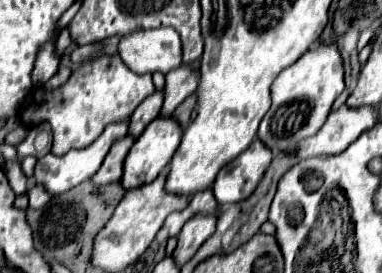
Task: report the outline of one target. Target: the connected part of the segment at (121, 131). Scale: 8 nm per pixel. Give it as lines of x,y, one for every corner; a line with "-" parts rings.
117,121
117,123
113,123
113,125
107,125
105,131
99,135
99,139
97,139
95,143
91,143
89,147
85,147
85,149
69,151
69,153
61,155
61,157
55,157
55,155
51,155
51,153
45,155
45,157
39,159
37,165
35,165
35,181
37,181
37,183
43,183
49,193
59,195
59,193
63,193
63,191
69,191
69,189
77,187
77,185
83,183
85,179
91,179
93,173
95,173
95,171
99,169
99,165
103,163
105,155
109,153
111,143
113,143
115,139
127,135
127,125
129,125
129,121

